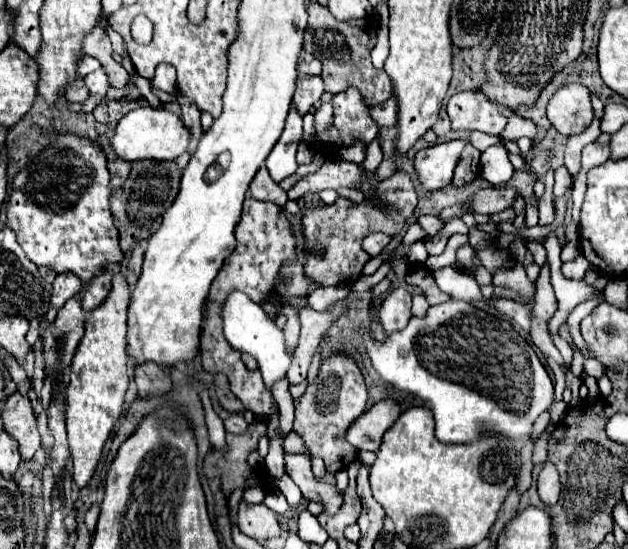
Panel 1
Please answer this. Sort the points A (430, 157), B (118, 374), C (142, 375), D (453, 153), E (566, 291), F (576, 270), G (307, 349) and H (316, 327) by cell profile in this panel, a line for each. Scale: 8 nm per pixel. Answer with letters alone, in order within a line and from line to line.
A D
B
C
E
F
G H

